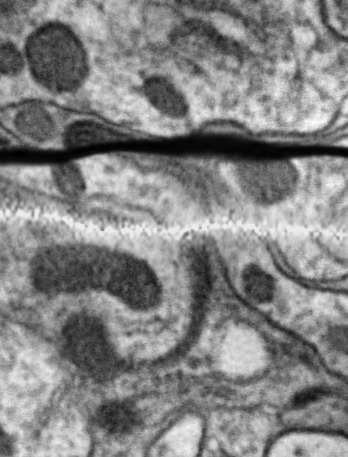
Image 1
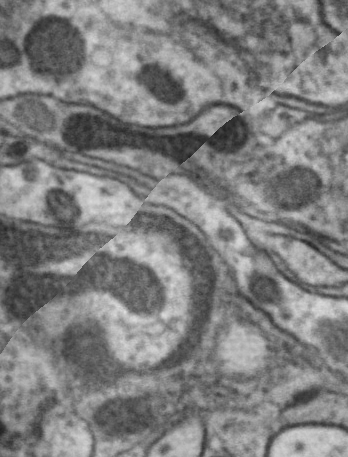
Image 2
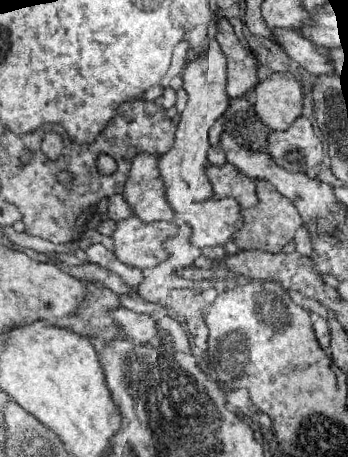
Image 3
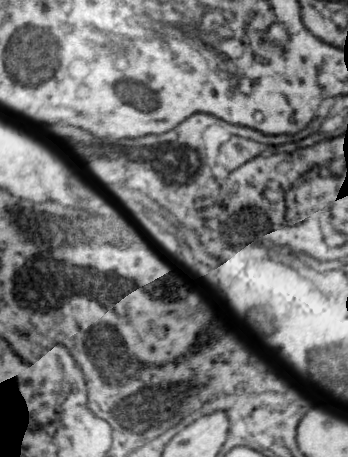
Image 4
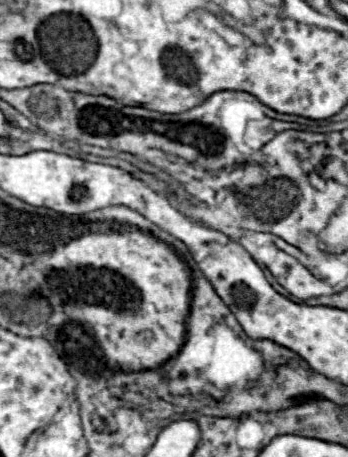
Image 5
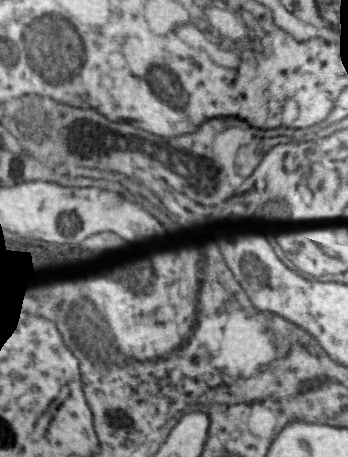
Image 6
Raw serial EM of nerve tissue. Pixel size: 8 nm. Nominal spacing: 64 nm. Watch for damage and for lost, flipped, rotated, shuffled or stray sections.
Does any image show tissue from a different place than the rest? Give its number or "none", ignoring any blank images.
3

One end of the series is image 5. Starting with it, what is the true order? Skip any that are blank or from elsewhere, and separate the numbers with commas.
5, 6, 1, 2, 4

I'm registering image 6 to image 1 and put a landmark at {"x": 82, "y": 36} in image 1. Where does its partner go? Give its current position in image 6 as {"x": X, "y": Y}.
{"x": 79, "y": 21}

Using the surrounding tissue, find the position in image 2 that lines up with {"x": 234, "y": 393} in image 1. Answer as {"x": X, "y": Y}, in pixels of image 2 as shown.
{"x": 236, "y": 392}

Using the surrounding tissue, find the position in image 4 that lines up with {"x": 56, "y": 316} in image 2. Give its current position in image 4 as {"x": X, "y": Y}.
{"x": 43, "y": 327}

